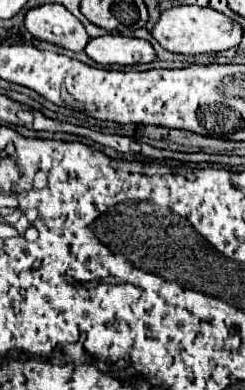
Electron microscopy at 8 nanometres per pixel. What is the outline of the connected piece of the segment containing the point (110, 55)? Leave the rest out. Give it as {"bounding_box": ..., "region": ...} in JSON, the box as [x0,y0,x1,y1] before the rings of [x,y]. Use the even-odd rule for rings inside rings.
{"bounding_box":[84,35,156,65],"region":[[[102,35],[90,39],[84,53],[94,59],[98,65],[142,65],[156,59],[154,47],[150,41],[122,37],[122,35]]]}

